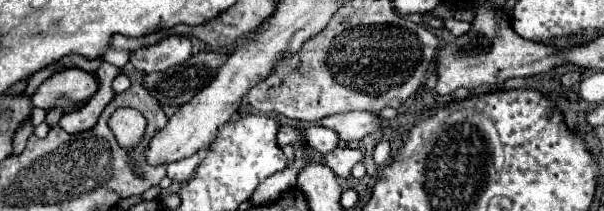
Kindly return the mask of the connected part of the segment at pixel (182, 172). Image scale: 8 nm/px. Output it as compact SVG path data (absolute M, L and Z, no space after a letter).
M191 156L191 158L185 158L185 160L169 164L167 166L167 176L171 178L171 182L183 184L183 182L187 182L191 178L191 174L195 172L197 166L199 166L199 158Z

